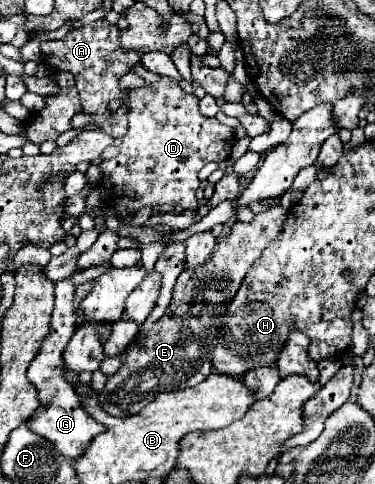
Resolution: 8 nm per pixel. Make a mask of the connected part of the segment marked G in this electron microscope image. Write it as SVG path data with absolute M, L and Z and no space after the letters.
M62 279L56 283L56 305L54 305L54 313L52 313L52 321L50 321L50 331L46 335L46 339L42 341L42 349L40 353L34 357L34 361L28 367L28 379L30 383L36 387L38 391L38 399L42 409L38 409L34 413L34 417L30 417L26 421L26 427L30 427L32 433L50 439L50 443L54 443L54 447L66 455L66 457L78 457L82 455L82 451L88 447L88 443L104 429L104 425L100 425L98 421L94 421L90 415L86 415L86 411L82 411L82 403L74 391L72 385L68 385L62 377L62 351L66 349L66 343L70 341L70 337L76 331L76 313L74 313L74 285L70 283L70 279Z

